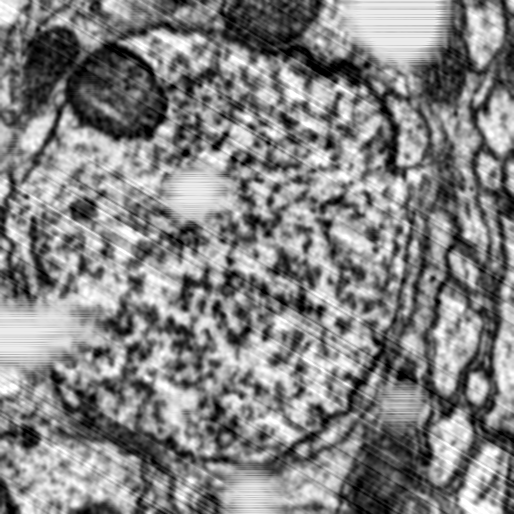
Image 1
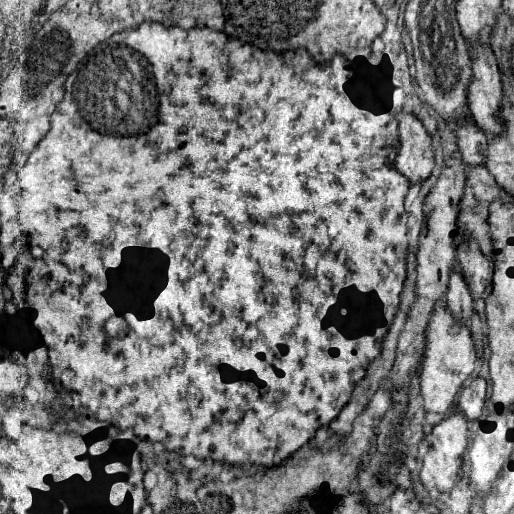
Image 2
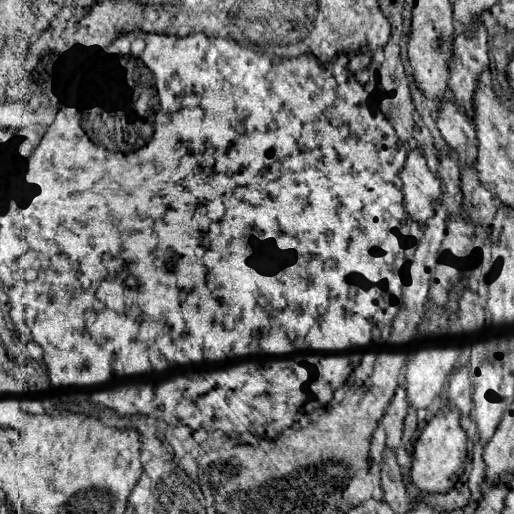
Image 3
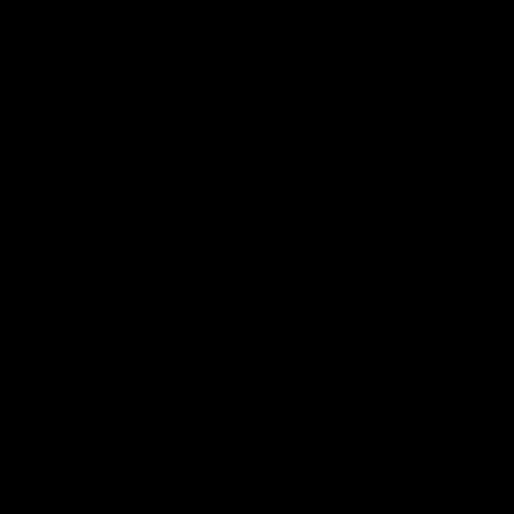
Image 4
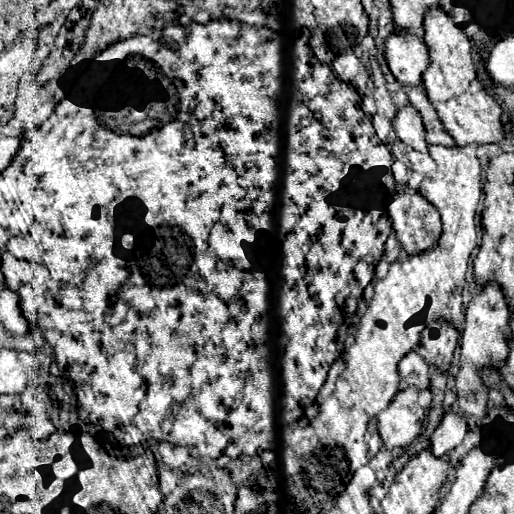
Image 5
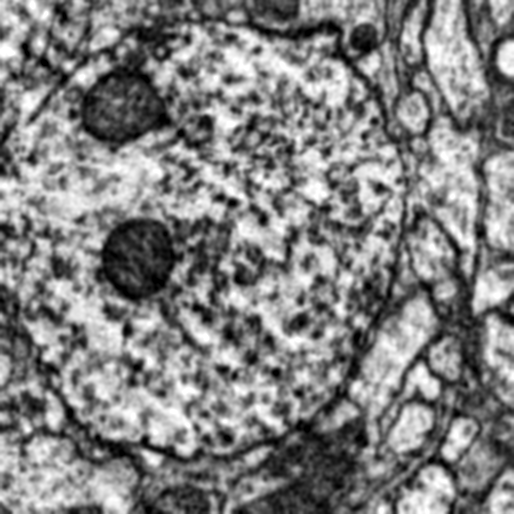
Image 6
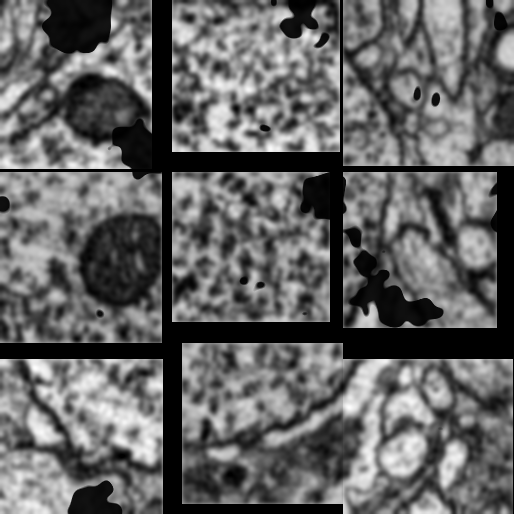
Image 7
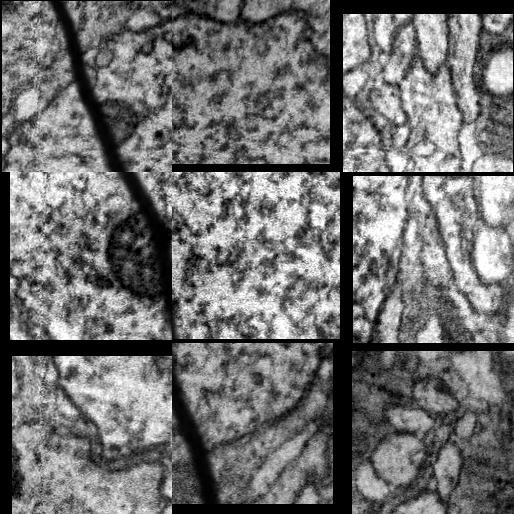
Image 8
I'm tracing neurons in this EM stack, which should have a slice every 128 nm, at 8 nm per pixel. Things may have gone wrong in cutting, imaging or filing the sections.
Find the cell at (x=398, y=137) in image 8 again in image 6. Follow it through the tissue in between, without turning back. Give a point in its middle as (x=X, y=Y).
(x=419, y=146)

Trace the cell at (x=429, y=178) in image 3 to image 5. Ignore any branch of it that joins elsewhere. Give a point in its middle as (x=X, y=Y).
(x=417, y=224)

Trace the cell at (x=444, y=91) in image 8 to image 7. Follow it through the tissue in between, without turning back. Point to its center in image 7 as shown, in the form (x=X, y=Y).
(x=449, y=156)

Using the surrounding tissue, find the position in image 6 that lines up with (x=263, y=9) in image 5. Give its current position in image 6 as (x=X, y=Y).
(x=238, y=10)

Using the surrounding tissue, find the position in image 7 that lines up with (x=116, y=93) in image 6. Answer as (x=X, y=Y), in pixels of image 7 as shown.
(x=96, y=90)

